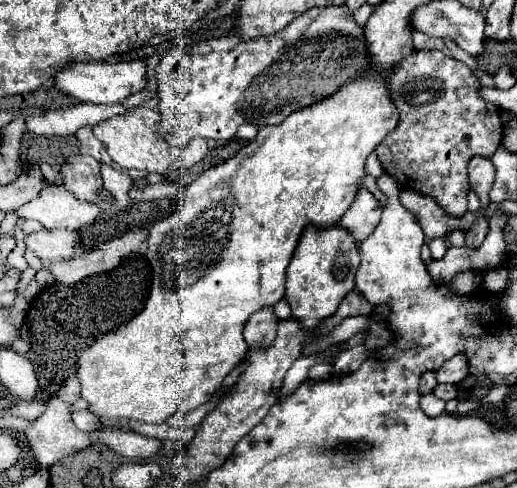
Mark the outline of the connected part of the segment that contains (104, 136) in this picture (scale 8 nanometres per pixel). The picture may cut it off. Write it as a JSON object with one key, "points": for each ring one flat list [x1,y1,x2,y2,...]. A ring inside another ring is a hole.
{"points":[[138,105,130,111,126,111,124,115,112,117,112,119,96,125,94,135,96,135,96,139,100,139,106,145,108,155,122,169,144,169,148,173,164,173,164,171,174,171,174,169,190,169,194,163,204,159,204,155,208,151,206,139,192,139,186,147,172,147,156,137,154,129,158,123,160,123,160,115,156,111]]}

